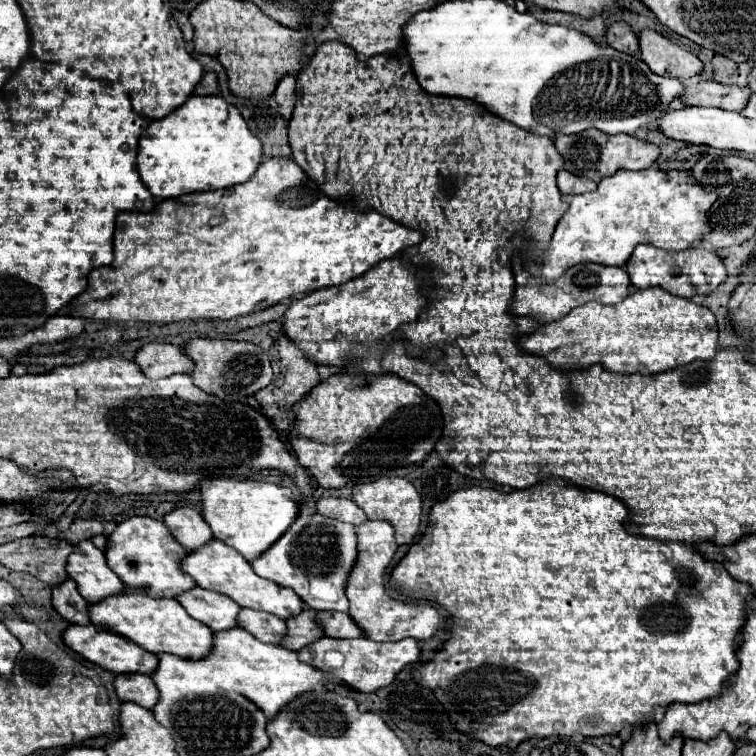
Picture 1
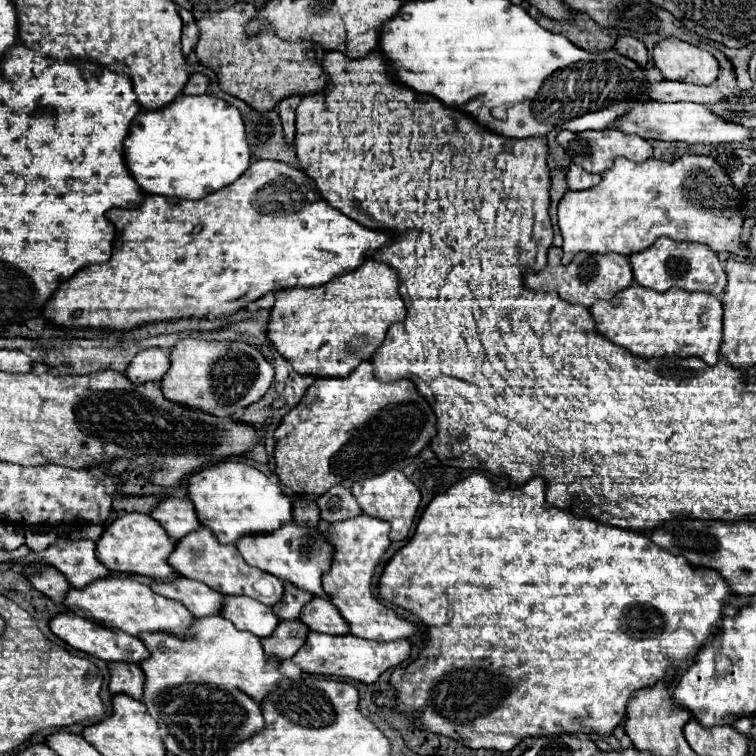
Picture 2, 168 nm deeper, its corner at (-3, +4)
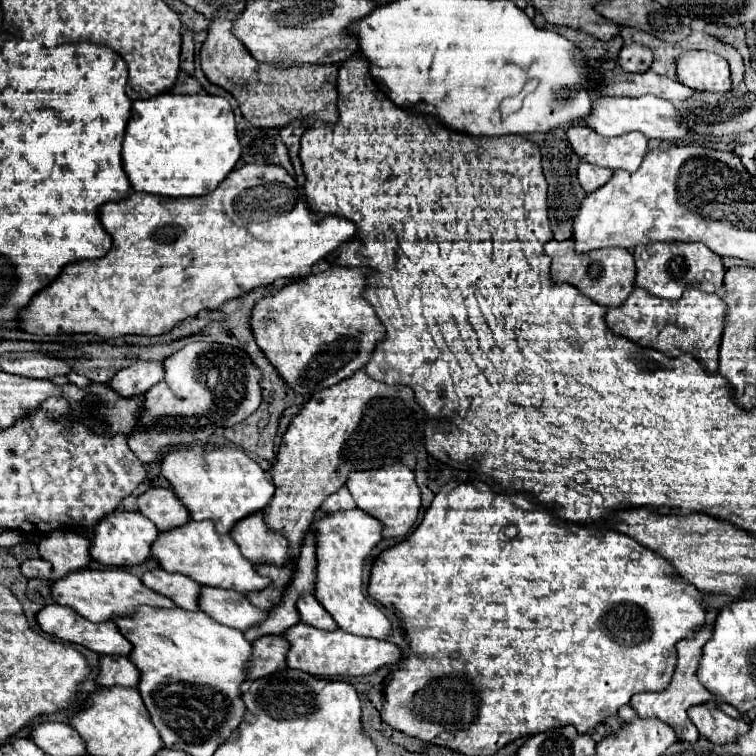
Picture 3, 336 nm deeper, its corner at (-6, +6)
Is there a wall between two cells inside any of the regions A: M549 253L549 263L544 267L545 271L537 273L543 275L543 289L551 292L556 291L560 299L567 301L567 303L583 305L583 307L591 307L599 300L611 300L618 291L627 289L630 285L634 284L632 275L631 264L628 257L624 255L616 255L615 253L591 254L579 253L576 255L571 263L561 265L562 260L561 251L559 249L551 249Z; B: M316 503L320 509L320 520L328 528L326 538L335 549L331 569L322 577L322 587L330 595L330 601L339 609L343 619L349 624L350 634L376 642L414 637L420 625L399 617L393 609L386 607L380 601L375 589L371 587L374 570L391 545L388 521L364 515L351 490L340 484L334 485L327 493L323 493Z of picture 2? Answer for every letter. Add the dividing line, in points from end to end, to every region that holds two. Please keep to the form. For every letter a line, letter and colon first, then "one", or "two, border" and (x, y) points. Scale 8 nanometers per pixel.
A: one
B: two, border (362, 514), (344, 520), (327, 525)

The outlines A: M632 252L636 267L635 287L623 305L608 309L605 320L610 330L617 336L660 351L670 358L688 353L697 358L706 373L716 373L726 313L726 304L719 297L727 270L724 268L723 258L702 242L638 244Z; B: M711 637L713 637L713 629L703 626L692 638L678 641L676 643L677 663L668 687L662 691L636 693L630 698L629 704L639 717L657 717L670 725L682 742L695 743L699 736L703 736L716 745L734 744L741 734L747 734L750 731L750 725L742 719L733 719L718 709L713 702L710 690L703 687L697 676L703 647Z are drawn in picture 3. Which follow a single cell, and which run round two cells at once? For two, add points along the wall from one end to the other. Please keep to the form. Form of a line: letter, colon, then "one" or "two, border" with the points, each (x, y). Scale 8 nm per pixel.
A: two, border (635, 286), (644, 288), (655, 296), (668, 299), (678, 298), (688, 287), (718, 293)
B: two, border (712, 700), (693, 704), (686, 711), (699, 735)

